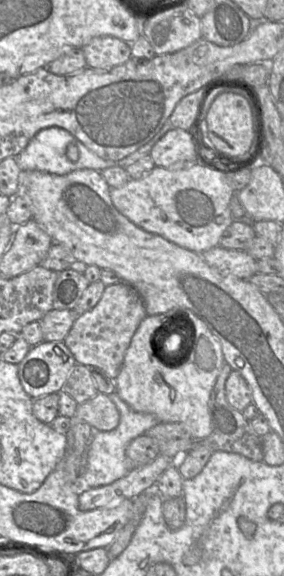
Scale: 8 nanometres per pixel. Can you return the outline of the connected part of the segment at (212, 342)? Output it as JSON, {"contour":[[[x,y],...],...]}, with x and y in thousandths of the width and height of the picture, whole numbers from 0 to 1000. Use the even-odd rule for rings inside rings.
{"contour":[[[592,540],[560,547],[518,547],[444,608],[433,634],[401,658],[405,681],[472,714],[539,719],[563,734],[634,734],[687,766],[711,764],[746,748],[736,691],[789,630],[775,594],[722,559],[680,542]],[[634,569],[648,573],[634,604],[637,613],[655,609],[641,616],[641,623],[655,620],[658,627],[648,634],[627,623],[627,609],[602,625],[581,625],[556,615],[592,582]],[[655,599],[669,599],[665,616],[662,608],[648,608]]]}

